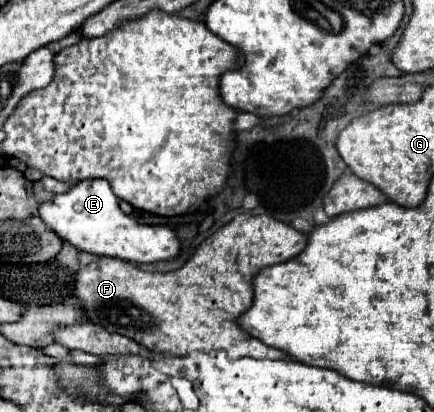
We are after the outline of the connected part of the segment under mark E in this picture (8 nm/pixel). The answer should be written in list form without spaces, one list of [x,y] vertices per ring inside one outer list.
[[[96,178],[96,180],[82,180],[78,182],[70,192],[66,194],[56,194],[50,202],[40,204],[40,218],[64,240],[70,242],[72,246],[76,246],[82,252],[90,252],[96,256],[112,256],[118,260],[126,260],[126,262],[136,262],[136,264],[144,264],[144,262],[158,262],[158,260],[172,260],[178,258],[180,254],[180,238],[176,238],[176,232],[168,226],[146,226],[146,224],[138,224],[132,216],[126,216],[120,206],[118,206],[118,198],[114,196],[108,180]]]

